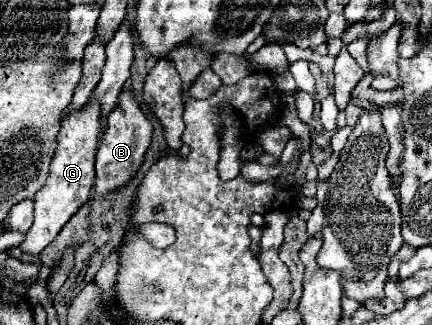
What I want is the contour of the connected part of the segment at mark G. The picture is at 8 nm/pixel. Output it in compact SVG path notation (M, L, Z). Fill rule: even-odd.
M79 110L79 114L71 114L71 118L65 118L61 124L61 130L57 134L57 150L49 166L49 176L41 190L35 194L35 220L33 226L27 230L25 240L21 242L21 250L25 254L41 254L43 248L47 248L55 234L63 228L63 224L75 214L79 206L83 206L89 200L91 188L95 184L95 152L99 146L99 114L95 110Z

